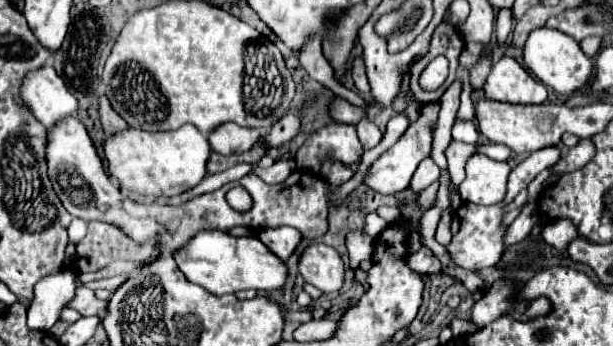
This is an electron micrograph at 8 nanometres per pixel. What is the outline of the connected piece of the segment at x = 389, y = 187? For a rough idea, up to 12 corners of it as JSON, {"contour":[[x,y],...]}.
{"contour":[[440,103],[424,105],[390,151],[362,183],[378,193],[410,185],[430,155]]}

